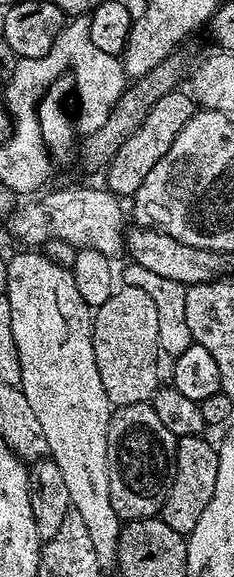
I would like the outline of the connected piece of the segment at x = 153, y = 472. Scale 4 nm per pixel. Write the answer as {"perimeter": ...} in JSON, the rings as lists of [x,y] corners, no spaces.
{"perimeter":[[[151,404],[143,405],[122,405],[113,412],[108,428],[108,470],[110,471],[110,503],[114,506],[114,511],[120,517],[121,522],[137,521],[143,517],[154,517],[160,512],[160,508],[166,503],[168,492],[172,486],[172,476],[176,473],[176,443],[178,438],[159,421],[158,415],[151,407]]]}

